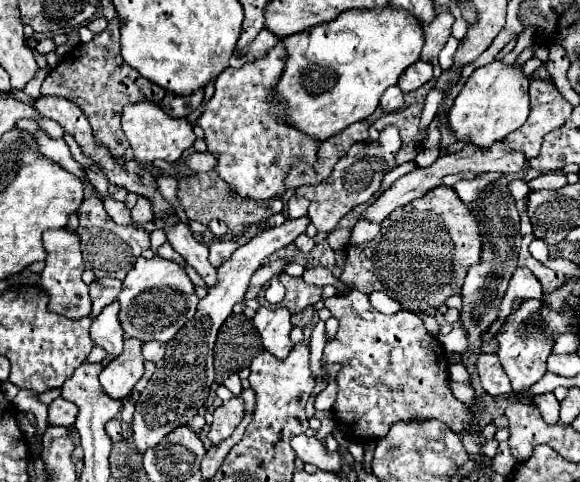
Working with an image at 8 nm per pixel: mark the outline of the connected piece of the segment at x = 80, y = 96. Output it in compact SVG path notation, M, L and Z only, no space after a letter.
M118 17L110 19L108 27L102 33L94 35L90 43L80 43L66 57L62 57L58 67L54 67L44 79L40 91L42 95L58 95L76 103L84 111L86 119L90 121L94 139L102 147L106 147L114 157L124 157L126 149L130 147L120 127L124 105L130 105L136 101L150 101L160 105L170 117L180 119L196 111L204 99L204 91L196 91L188 97L172 95L162 87L158 87L156 83L142 77L134 67L124 63L120 55L120 19Z

